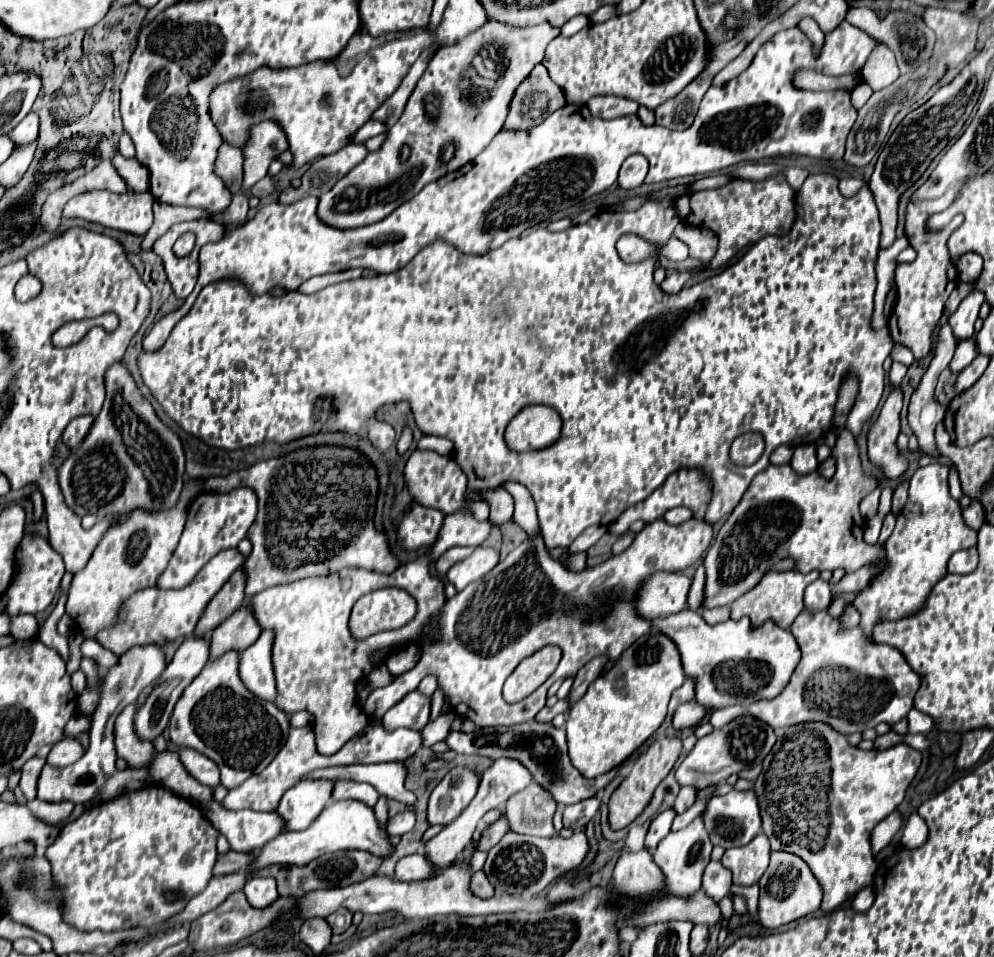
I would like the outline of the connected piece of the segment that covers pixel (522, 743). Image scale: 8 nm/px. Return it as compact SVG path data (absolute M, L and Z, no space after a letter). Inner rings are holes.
M532 720L532 722L524 722L524 724L516 724L516 726L486 728L486 734L482 734L482 730L474 732L474 734L450 732L446 738L446 744L456 754L478 754L478 756L486 756L486 758L506 756L506 758L514 758L514 760L522 762L530 770L534 782L538 782L544 790L548 790L556 804L570 806L570 804L596 796L596 792L600 790L600 786L598 786L600 780L582 778L582 774L570 764L568 748L566 748L566 732L560 728L554 728L552 724Z

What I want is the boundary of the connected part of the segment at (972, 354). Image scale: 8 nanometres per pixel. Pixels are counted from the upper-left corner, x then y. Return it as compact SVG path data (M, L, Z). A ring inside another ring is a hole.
M974 336L966 338L966 340L960 340L960 344L956 348L956 354L950 362L950 370L952 372L964 370L976 356L978 356L978 346L974 346Z

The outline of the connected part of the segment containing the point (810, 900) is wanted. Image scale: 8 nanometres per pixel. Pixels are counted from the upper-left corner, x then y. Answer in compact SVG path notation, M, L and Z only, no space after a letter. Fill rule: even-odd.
M772 852L770 866L760 878L760 904L758 904L758 924L762 928L780 928L802 916L814 914L822 902L822 888L808 864L788 852Z

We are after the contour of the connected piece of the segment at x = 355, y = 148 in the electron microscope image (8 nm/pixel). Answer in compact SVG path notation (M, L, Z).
M348 144L346 148L330 154L330 156L320 156L316 158L310 168L302 176L302 186L294 190L292 186L284 188L278 192L278 202L294 202L304 196L322 196L324 192L332 190L332 186L348 174L356 164L364 160L368 150L362 144Z

